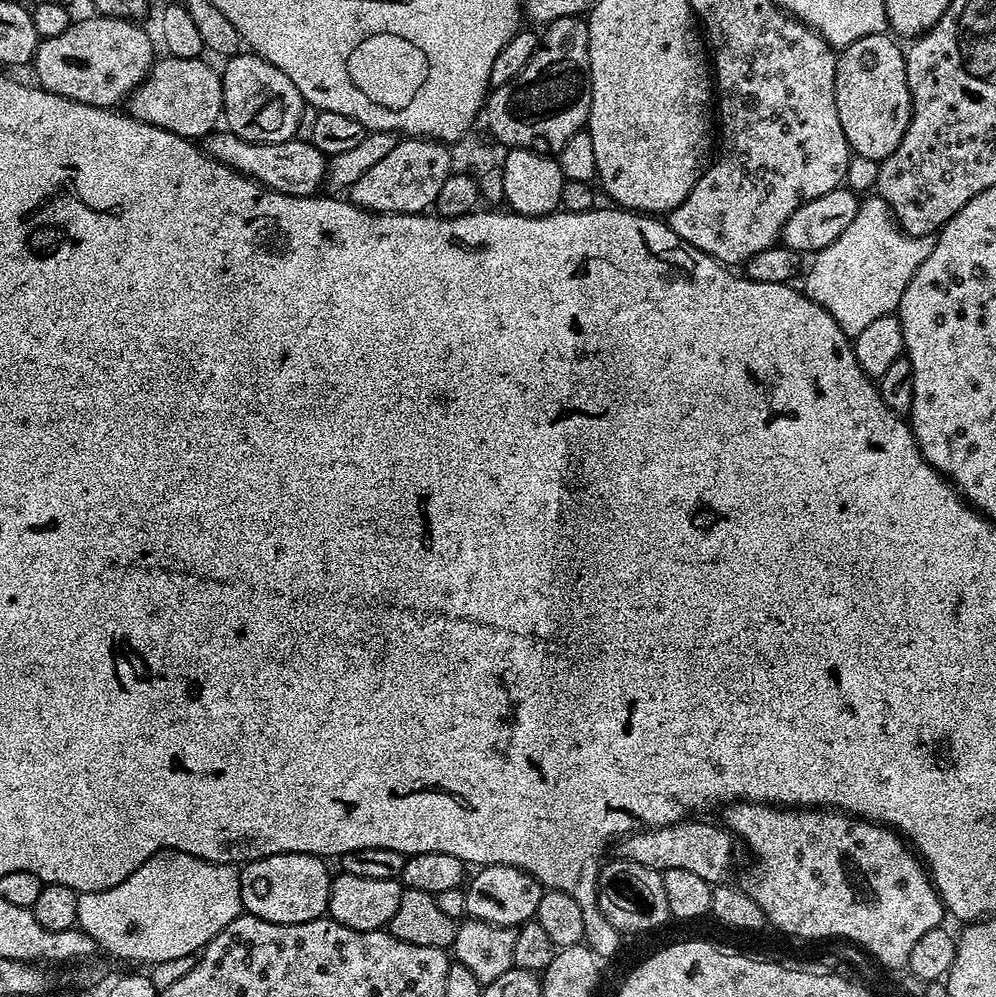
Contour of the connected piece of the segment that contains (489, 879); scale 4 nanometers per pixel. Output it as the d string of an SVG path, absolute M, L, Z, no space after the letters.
M485 864L477 867L473 872L476 873L473 876L471 873L464 888L465 917L494 926L514 929L529 923L535 917L538 902L542 902L546 889L533 876L527 876L520 868L505 864Z

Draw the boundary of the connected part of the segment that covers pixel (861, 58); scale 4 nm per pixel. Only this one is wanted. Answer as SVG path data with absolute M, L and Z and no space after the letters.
M875 32L858 38L858 42L846 46L836 57L834 98L838 106L838 122L842 122L842 134L846 134L849 149L855 155L857 152L864 160L885 160L902 140L902 134L912 113L912 99L906 82L906 52L895 42L897 43L891 35Z

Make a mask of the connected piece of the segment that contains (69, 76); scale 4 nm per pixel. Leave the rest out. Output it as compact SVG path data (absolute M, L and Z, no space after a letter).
M95 14L85 20L73 19L62 34L54 34L54 38L43 38L37 43L35 55L30 61L30 68L36 71L35 83L48 92L58 94L62 98L70 98L74 102L89 104L95 108L112 108L134 91L148 74L154 63L152 56L152 40L131 19L111 14Z

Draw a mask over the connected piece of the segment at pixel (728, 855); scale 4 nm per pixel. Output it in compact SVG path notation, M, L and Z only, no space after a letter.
M692 823L667 824L661 828L631 832L619 841L619 859L638 862L638 866L650 866L659 872L686 870L689 874L698 874L698 878L713 886L725 883L732 868L732 834L712 824Z

